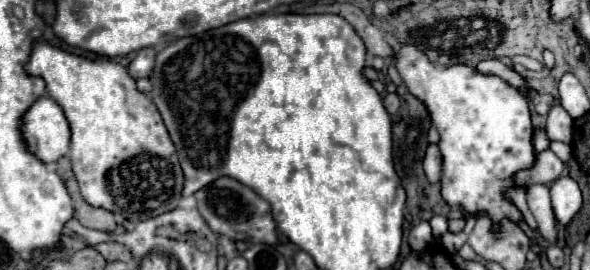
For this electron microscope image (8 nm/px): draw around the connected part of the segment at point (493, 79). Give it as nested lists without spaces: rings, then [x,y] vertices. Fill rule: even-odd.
[[[402,46],[396,54],[396,68],[408,86],[410,94],[414,94],[420,102],[424,102],[434,128],[440,134],[440,154],[442,154],[442,180],[440,180],[440,192],[442,198],[450,204],[458,204],[466,214],[478,216],[488,214],[488,218],[512,218],[512,222],[524,222],[522,212],[516,208],[512,200],[504,196],[508,188],[514,188],[516,182],[512,176],[516,176],[520,170],[532,168],[536,160],[536,152],[532,146],[534,126],[532,116],[526,98],[522,92],[514,86],[510,86],[506,80],[494,74],[482,74],[472,66],[454,64],[454,66],[434,66],[422,50],[416,46]]]

